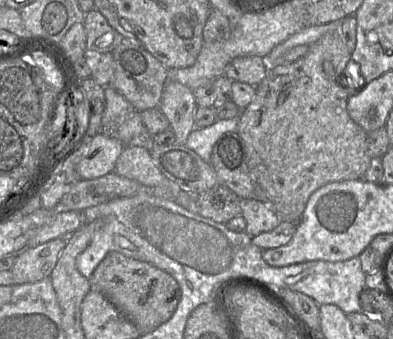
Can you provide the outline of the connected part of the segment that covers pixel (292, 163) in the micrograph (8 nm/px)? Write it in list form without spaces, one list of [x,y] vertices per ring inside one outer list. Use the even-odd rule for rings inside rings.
[[[340,26],[333,32],[326,33],[318,41],[309,45],[309,50],[302,58],[291,63],[269,65],[267,75],[263,81],[255,86],[256,94],[252,102],[239,115],[237,132],[244,141],[249,171],[258,185],[265,191],[268,204],[275,210],[282,220],[291,222],[297,226],[303,216],[310,196],[322,186],[331,182],[364,179],[364,175],[370,165],[371,157],[367,145],[367,132],[356,124],[348,114],[348,91],[339,84],[339,78],[343,75],[346,65],[351,60],[351,52],[340,37]]]

